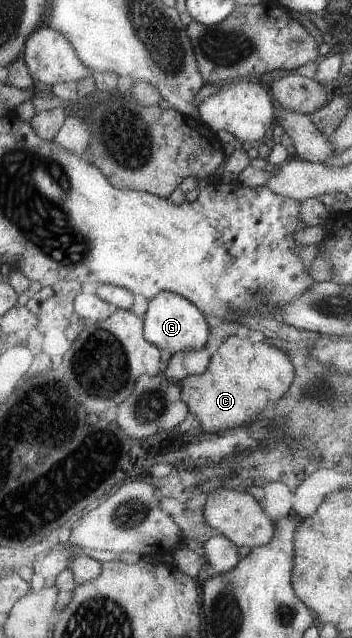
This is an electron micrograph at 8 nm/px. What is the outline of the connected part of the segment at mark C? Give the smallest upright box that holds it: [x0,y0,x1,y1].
[180,336,294,432]

